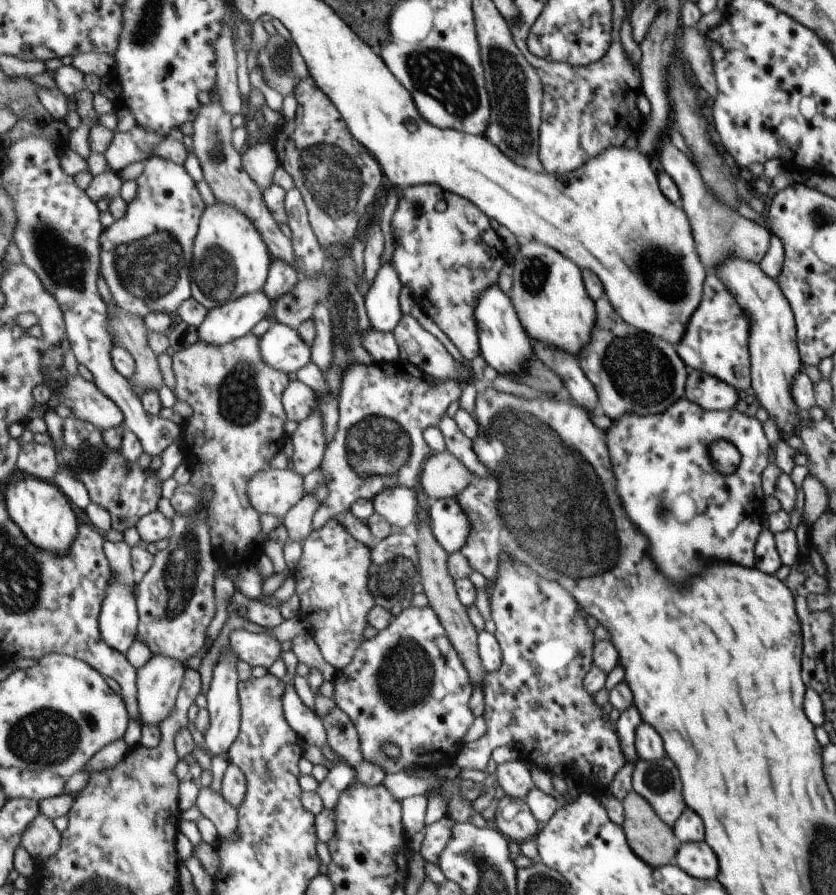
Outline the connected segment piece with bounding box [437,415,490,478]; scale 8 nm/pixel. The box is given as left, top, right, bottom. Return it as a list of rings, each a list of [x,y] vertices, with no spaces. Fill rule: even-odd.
[[[446,415],[440,418],[438,426],[444,442],[446,444],[446,451],[454,454],[468,470],[476,474],[478,478],[486,478],[490,472],[488,468],[480,462],[479,456],[474,450],[473,439],[468,438],[462,430],[460,430],[455,420]]]

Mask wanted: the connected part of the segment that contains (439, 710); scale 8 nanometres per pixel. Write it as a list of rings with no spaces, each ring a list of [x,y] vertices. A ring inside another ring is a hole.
[[[430,605],[426,608],[410,606],[404,609],[388,628],[379,630],[372,639],[364,640],[356,650],[355,657],[346,670],[337,670],[336,702],[348,712],[348,718],[356,727],[361,755],[366,762],[378,764],[386,773],[404,771],[410,764],[422,764],[422,750],[426,746],[440,746],[444,740],[442,732],[448,734],[446,724],[454,728],[454,756],[459,752],[464,734],[468,732],[474,722],[474,715],[470,705],[470,694],[474,694],[472,680],[468,678],[467,667],[456,651],[451,638],[444,630],[443,623]],[[385,745],[393,745],[400,749],[397,758],[389,757],[383,750]]]

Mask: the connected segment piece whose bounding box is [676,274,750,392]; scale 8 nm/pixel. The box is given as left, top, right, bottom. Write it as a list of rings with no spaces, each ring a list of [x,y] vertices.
[[[708,274],[708,282],[704,282],[704,302],[700,302],[696,318],[688,322],[688,334],[684,334],[676,349],[680,350],[678,353],[686,365],[723,379],[736,390],[746,392],[746,388],[750,388],[748,326],[748,314],[744,314],[742,306],[734,302],[714,274]]]

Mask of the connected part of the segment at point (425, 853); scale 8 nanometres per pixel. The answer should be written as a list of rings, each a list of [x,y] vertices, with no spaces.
[[[444,815],[434,824],[426,826],[420,850],[424,860],[432,864],[438,864],[440,854],[444,852],[444,848],[452,840],[452,826],[456,826],[456,822],[449,815]]]

